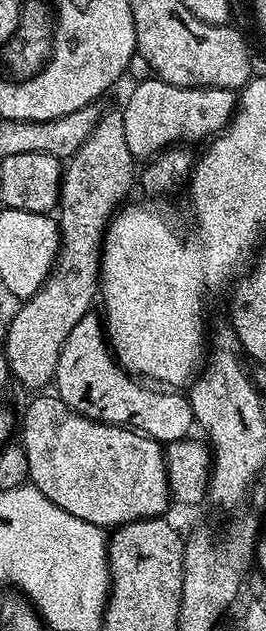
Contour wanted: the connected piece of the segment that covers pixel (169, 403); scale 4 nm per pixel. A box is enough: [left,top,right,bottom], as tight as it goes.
[53,313,196,445]

